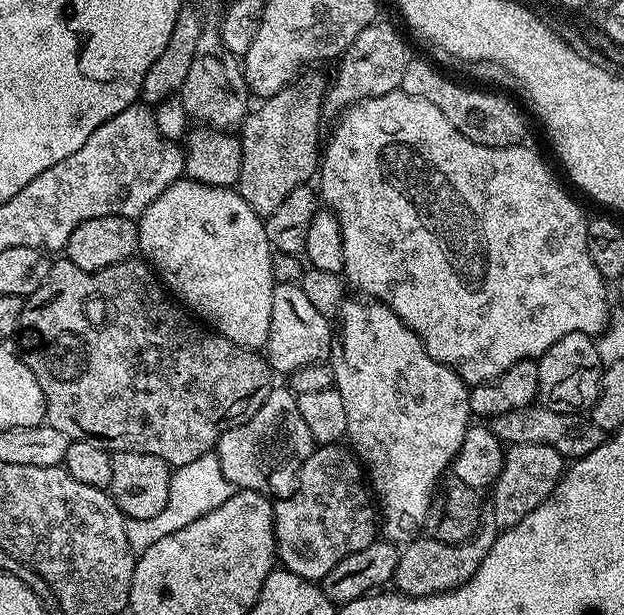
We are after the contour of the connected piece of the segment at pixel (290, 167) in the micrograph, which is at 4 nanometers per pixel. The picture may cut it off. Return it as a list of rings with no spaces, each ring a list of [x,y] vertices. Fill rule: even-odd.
[[[309,74],[305,79],[294,81],[284,90],[273,94],[270,98],[260,103],[261,107],[250,109],[244,122],[239,127],[241,140],[241,178],[235,187],[236,193],[243,196],[247,204],[262,216],[267,216],[287,200],[287,192],[291,192],[297,186],[306,185],[309,177],[316,175],[319,170],[319,142],[317,137],[321,134],[321,121],[323,115],[321,104],[325,100],[327,78],[321,74]]]

